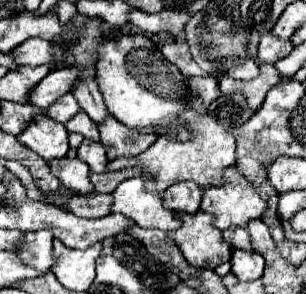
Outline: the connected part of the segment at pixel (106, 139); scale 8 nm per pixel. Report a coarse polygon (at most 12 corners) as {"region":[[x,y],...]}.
{"region":[[108,117],[100,141],[108,159],[136,157],[154,141]]}

